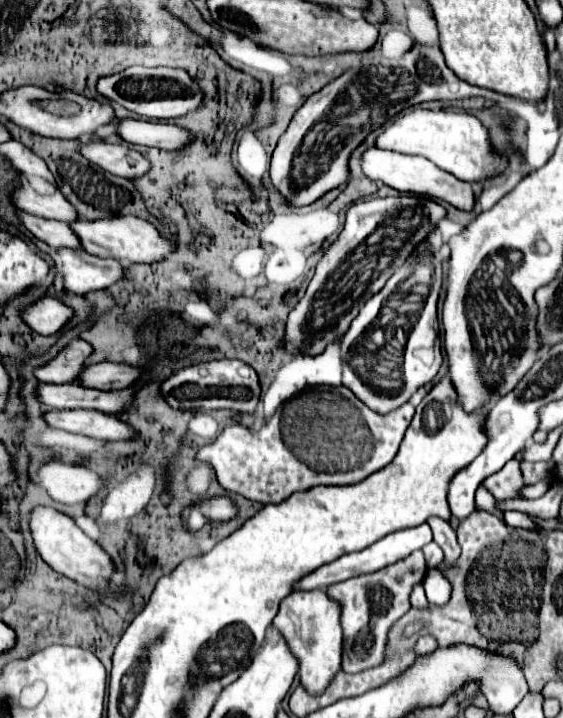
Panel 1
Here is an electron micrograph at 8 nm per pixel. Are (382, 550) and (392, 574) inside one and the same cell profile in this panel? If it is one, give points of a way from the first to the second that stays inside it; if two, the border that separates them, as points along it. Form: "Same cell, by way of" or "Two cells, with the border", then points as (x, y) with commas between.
Two cells, with the border (337, 583), (346, 581), (351, 577), (374, 573), (387, 565), (392, 565), (401, 559), (405, 559), (405, 557), (408, 557), (415, 551), (421, 550)

